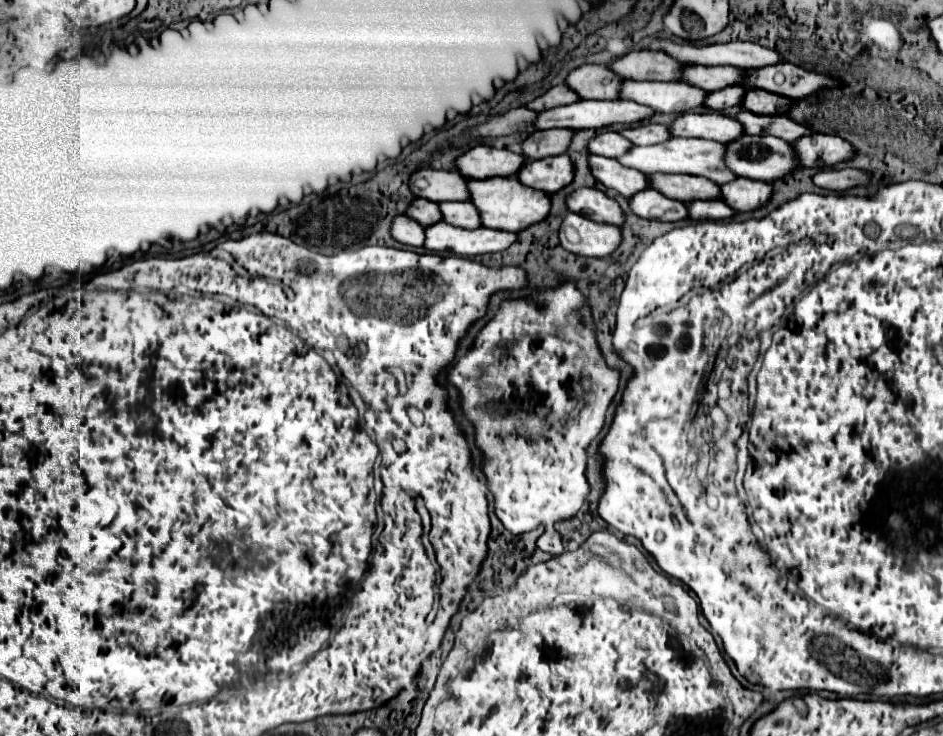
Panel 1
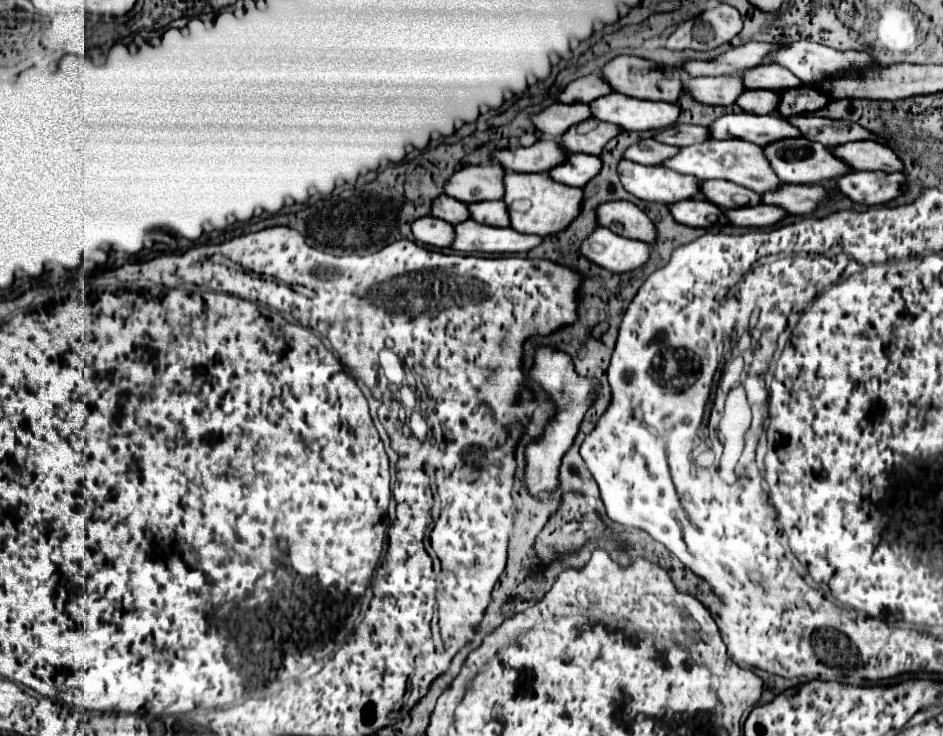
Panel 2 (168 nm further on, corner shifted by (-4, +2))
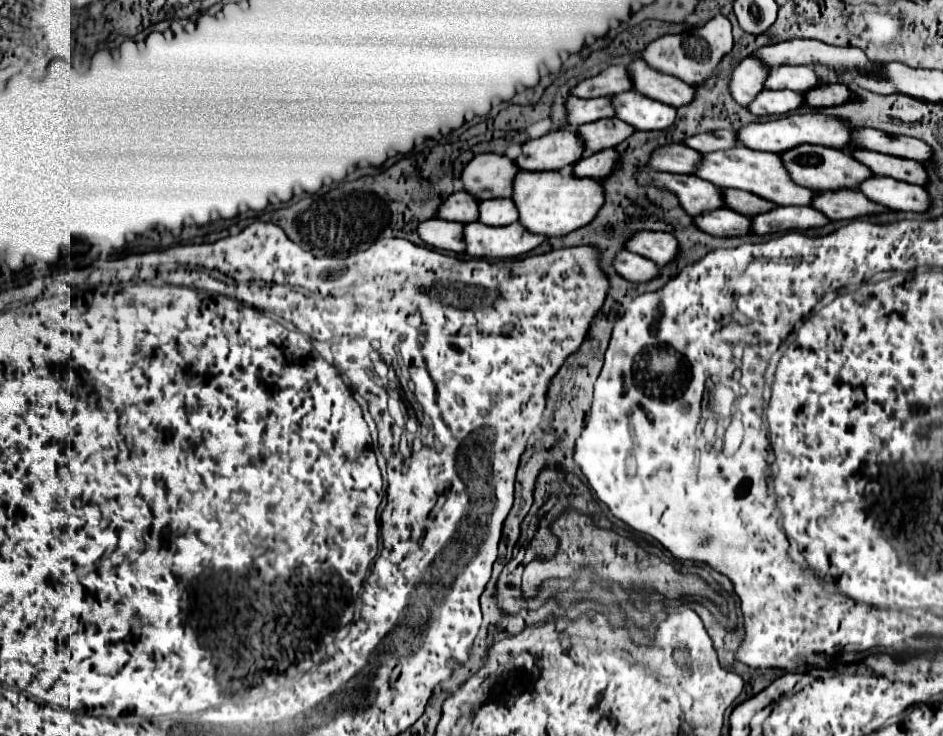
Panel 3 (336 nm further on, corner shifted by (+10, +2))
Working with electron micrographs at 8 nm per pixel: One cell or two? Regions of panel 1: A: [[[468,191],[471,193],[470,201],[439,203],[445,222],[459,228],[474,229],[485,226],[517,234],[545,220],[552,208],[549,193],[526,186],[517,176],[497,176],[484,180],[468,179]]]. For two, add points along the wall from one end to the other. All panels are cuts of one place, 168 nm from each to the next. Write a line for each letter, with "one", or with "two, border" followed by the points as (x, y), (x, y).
A: two, border (469, 202), (478, 210), (479, 221), (482, 225)

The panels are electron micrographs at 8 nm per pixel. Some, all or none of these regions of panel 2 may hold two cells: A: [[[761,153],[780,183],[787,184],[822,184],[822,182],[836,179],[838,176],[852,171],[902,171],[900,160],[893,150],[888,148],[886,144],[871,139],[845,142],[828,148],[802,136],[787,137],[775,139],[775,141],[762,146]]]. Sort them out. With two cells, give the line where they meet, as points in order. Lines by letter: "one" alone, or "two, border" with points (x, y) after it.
A: two, border (828, 148), (835, 158), (842, 161), (852, 170)

